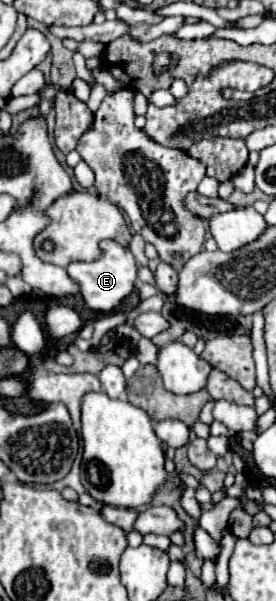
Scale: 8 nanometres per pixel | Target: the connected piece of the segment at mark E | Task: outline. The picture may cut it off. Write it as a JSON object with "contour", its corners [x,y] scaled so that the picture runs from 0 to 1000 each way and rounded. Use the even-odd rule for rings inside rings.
{"contour":[[[377,401],[370,418],[377,424],[362,428],[362,434],[341,434],[341,438],[275,434],[275,438],[254,438],[239,448],[246,448],[246,458],[290,471],[290,488],[319,512],[351,521],[391,521],[482,484],[486,468],[493,468],[493,431],[471,421],[471,414],[413,401]]]}

